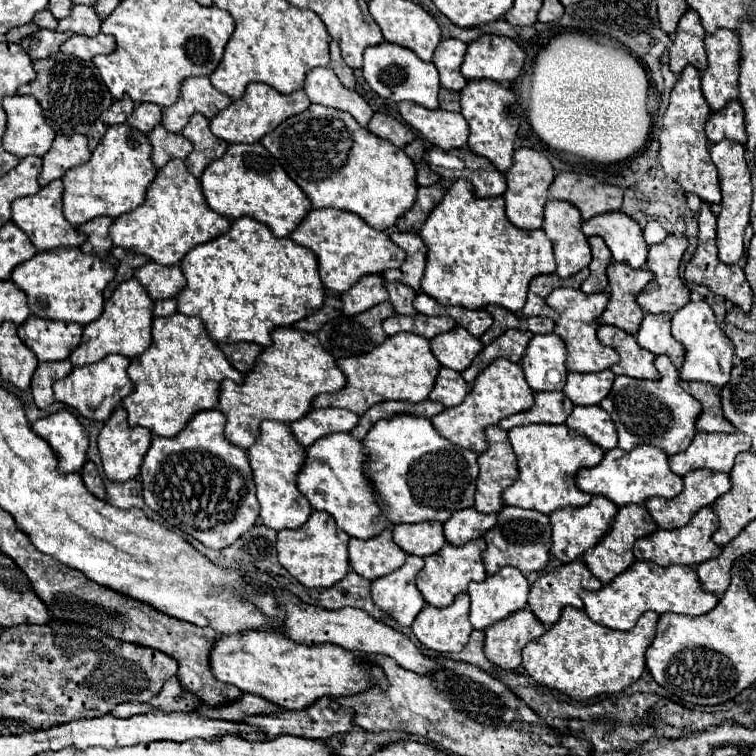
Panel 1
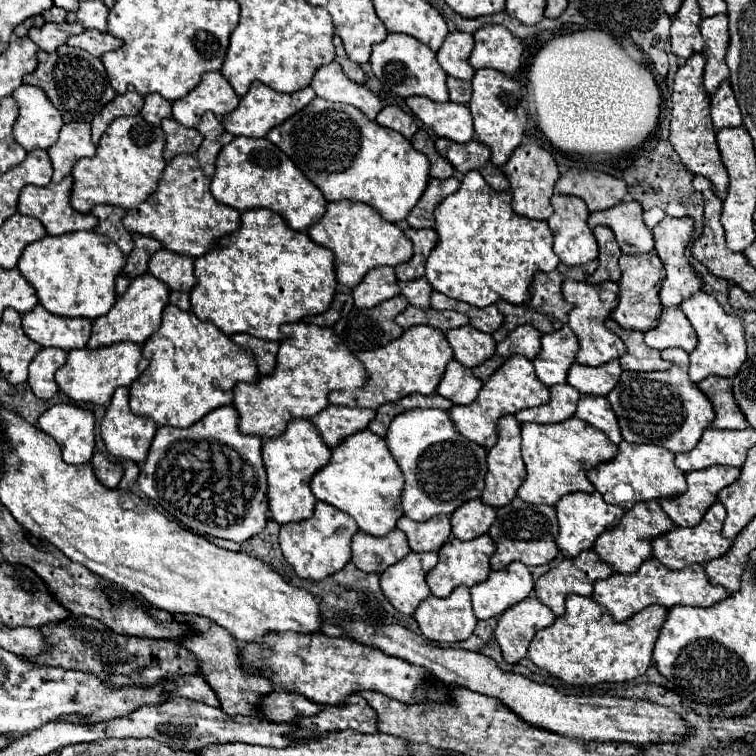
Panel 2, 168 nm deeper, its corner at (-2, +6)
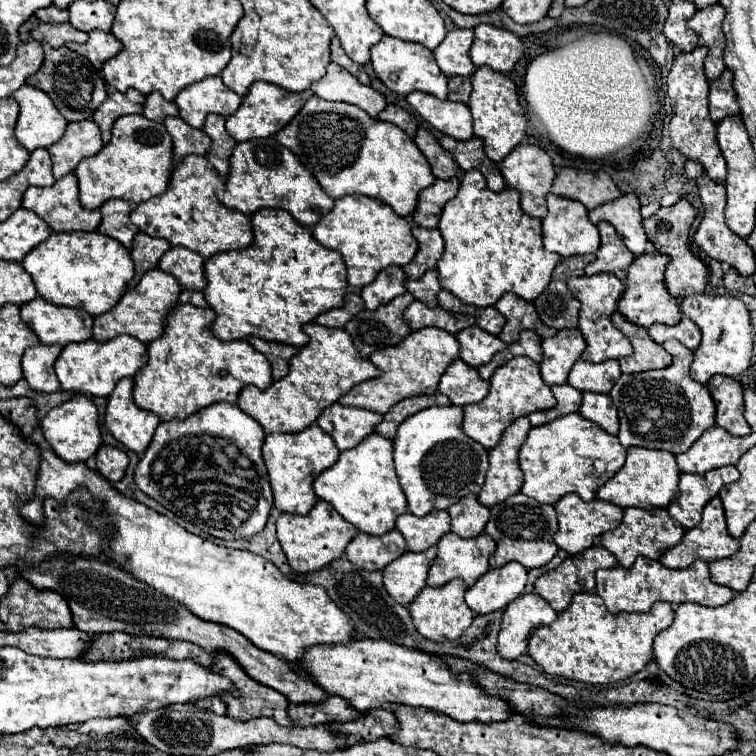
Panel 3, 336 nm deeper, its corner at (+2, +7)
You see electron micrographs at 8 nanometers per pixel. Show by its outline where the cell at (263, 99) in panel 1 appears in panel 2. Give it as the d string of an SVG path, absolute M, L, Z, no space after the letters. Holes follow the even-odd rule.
M253 83L249 93L241 99L239 107L223 117L223 127L227 131L231 131L235 137L239 137L239 135L243 135L243 137L265 137L273 127L281 125L291 115L301 111L305 105L309 105L313 97L315 97L315 91L311 87L305 87L305 89L295 91L291 95L285 95L285 93L273 91L271 87L267 87L263 83Z

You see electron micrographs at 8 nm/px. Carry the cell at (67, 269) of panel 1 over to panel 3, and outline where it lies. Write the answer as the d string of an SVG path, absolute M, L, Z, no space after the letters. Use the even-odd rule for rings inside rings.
M53 232L45 242L35 246L21 264L33 278L41 298L57 306L83 308L91 316L99 316L115 306L125 292L125 284L133 278L129 250L99 232Z

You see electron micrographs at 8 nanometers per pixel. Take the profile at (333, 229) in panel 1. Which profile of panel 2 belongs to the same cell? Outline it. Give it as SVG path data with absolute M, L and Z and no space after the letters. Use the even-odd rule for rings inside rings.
M345 199L345 201L329 203L327 213L321 217L319 223L315 223L313 227L307 229L307 235L315 243L319 243L335 253L337 281L351 289L363 281L363 277L369 269L379 267L379 265L397 267L413 257L411 239L405 237L403 231L395 223L383 219L379 215L379 211L375 211L371 205L359 203L359 201Z

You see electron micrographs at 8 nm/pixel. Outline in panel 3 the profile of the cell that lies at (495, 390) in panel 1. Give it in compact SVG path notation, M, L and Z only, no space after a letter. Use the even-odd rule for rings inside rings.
M511 358L507 364L499 366L489 380L489 394L471 406L463 408L463 432L477 440L487 450L495 448L505 428L519 416L527 416L535 410L549 410L555 406L551 388L541 380L539 364L531 358Z

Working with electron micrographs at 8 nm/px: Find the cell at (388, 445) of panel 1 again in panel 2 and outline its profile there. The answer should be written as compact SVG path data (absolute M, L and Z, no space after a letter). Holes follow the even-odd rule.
M405 411L391 421L385 441L405 475L401 503L409 519L429 521L439 513L451 515L465 501L481 497L487 473L487 449L461 437L447 411Z

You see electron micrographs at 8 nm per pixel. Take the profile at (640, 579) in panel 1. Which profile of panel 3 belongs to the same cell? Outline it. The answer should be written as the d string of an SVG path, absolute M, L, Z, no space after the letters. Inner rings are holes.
M639 556L631 568L613 566L609 570L597 572L595 592L603 598L609 612L647 612L657 600L665 600L671 604L681 602L697 602L703 606L723 606L733 598L733 590L727 586L713 584L709 578L709 568L703 560L693 562L685 570L669 570L659 560Z

